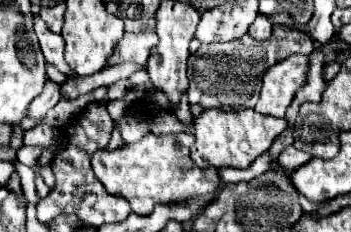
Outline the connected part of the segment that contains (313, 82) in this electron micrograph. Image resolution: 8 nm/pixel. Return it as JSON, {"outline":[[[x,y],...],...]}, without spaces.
{"outline":[[[310,54],[310,72],[308,72],[308,82],[298,90],[294,104],[290,104],[286,112],[286,120],[292,126],[298,114],[298,108],[304,100],[320,100],[324,92],[324,78],[322,78],[322,66],[324,66],[324,56],[322,54]]]}

